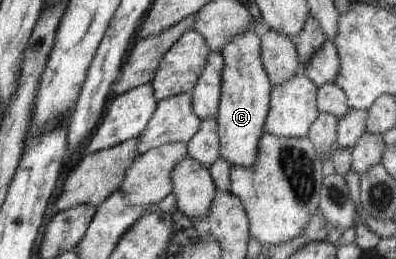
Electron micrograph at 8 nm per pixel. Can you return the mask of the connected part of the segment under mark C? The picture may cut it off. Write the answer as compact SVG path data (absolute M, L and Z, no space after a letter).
M253 21L253 27L235 36L220 51L221 57L224 59L224 68L221 74L221 95L216 117L220 141L218 152L220 157L227 160L232 167L236 165L249 167L256 162L259 140L265 133L264 123L270 108L272 85L262 64L260 38L254 30L255 25L256 23Z

